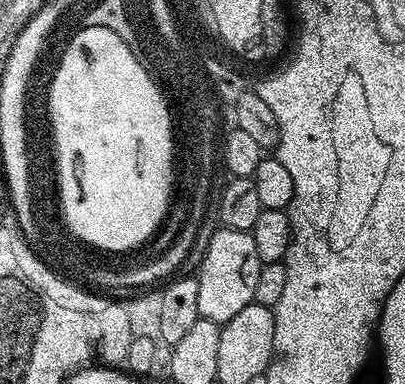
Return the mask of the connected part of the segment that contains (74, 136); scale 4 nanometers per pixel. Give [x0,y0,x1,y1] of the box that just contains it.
[50,27,175,249]

